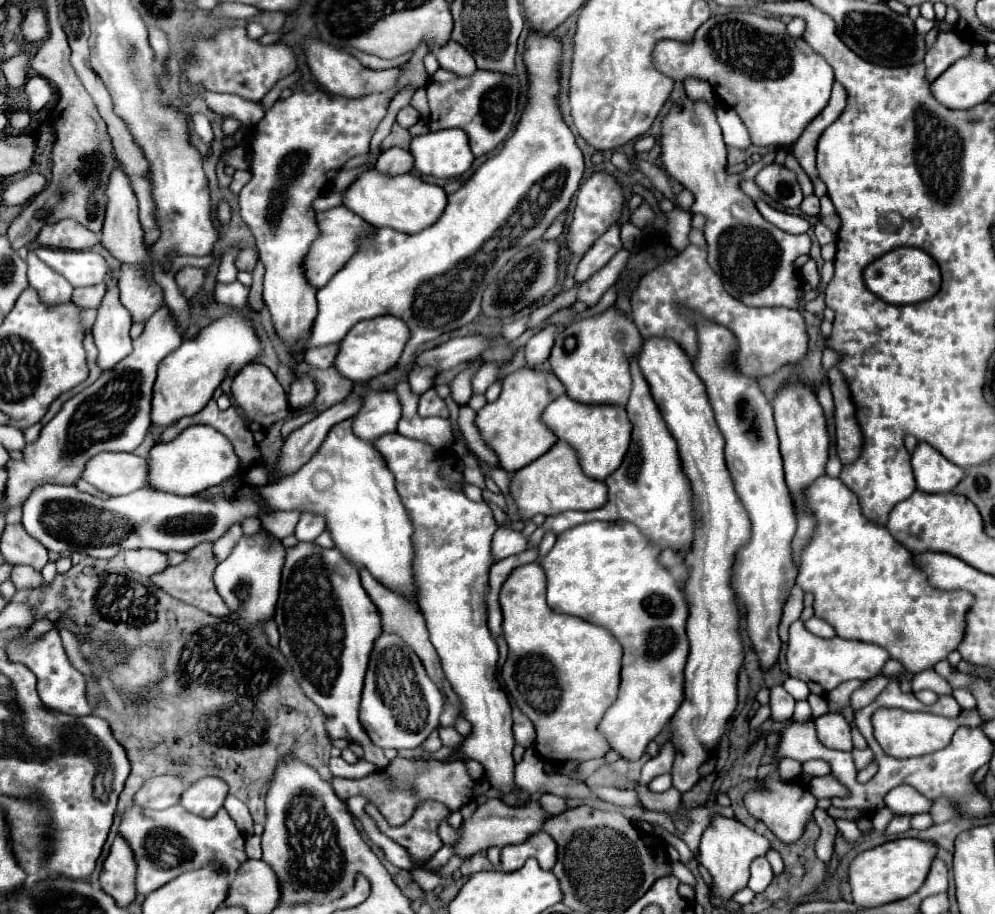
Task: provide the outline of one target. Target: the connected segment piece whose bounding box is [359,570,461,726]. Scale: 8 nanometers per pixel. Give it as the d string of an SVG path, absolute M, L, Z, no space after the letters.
M359 570L359 574L361 574L361 584L363 584L363 588L365 588L365 592L369 594L369 598L373 600L373 604L377 606L377 610L379 610L379 614L381 614L381 630L387 634L399 634L399 638L403 638L403 642L407 642L411 648L413 648L413 652L419 656L419 660L423 662L423 666L425 666L425 670L427 670L427 676L439 686L439 690L445 694L445 710L443 710L443 714L441 714L441 726L455 726L455 722L457 722L457 718L461 716L461 702L459 702L459 698L457 698L457 694L453 692L453 688L451 688L451 684L447 682L447 678L445 678L445 674L443 674L443 670L441 670L441 662L439 662L439 656L437 656L437 652L435 652L435 646L431 644L431 640L429 640L429 630L427 630L427 626L425 626L425 618L423 618L423 614L419 614L405 598L399 598L399 594L393 594L393 592L389 592L385 586L381 586L371 574L367 574L367 570Z

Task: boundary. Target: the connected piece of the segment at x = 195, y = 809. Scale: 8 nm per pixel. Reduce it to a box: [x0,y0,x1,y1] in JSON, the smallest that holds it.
[181,778,229,818]

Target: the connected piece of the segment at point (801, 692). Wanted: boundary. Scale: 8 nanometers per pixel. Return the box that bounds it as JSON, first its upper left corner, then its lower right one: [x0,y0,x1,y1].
[783,678,809,700]

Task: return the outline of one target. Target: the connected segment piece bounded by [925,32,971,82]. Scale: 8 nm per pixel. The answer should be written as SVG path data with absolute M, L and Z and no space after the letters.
M939 32L935 44L927 50L925 66L927 66L927 80L933 82L939 74L943 74L957 58L965 58L971 52L971 44L961 40L955 32Z

